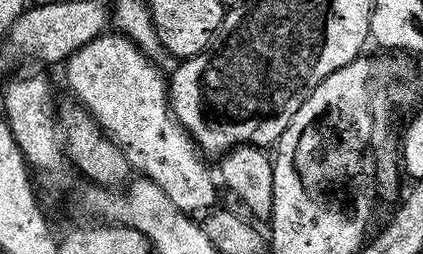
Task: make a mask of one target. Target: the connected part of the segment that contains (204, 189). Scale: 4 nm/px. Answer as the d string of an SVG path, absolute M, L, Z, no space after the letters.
M108 35L95 36L68 57L63 68L69 90L99 124L101 132L124 151L129 165L160 186L178 210L207 213L217 203L217 181L214 176L212 181L196 141L172 115L165 73L158 71L139 48L129 47L127 36Z

